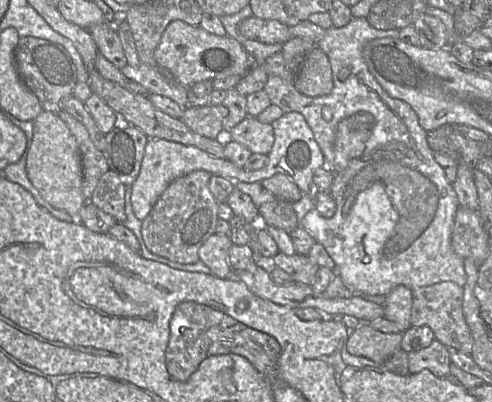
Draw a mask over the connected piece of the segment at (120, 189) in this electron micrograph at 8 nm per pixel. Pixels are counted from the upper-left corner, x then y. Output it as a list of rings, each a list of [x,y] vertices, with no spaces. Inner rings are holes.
[[[109,169],[100,178],[89,202],[123,224],[126,220],[125,187],[118,175]]]

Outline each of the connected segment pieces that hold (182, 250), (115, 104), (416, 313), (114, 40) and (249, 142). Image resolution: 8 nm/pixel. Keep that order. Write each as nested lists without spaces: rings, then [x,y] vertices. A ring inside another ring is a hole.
[[[197,170],[177,178],[164,190],[150,213],[142,221],[141,233],[148,250],[180,264],[200,260],[198,251],[216,230],[219,202],[212,195],[209,180],[212,174]]]
[[[95,67],[88,69],[88,84],[92,93],[101,97],[118,114],[121,121],[140,129],[148,139],[165,139],[187,146],[195,146],[216,158],[225,158],[224,146],[221,142],[193,132],[180,119],[173,118],[155,108],[148,96],[131,92],[115,82],[105,79]]]
[[[450,281],[413,289],[411,326],[428,326],[433,331],[435,339],[447,348],[454,348],[470,355],[473,339],[463,314],[463,295],[463,287]]]
[[[105,21],[87,30],[95,40],[99,53],[106,59],[119,69],[128,64],[121,40],[113,24]]]
[[[247,116],[238,123],[229,134],[221,138],[223,142],[227,136],[248,148],[254,154],[268,155],[274,143],[274,130],[272,124],[264,124],[256,117]]]

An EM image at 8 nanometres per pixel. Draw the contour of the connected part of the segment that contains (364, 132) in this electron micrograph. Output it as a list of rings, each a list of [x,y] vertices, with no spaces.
[[[359,111],[338,124],[334,155],[339,169],[345,168],[348,161],[359,158],[363,154],[374,122],[370,113]]]

